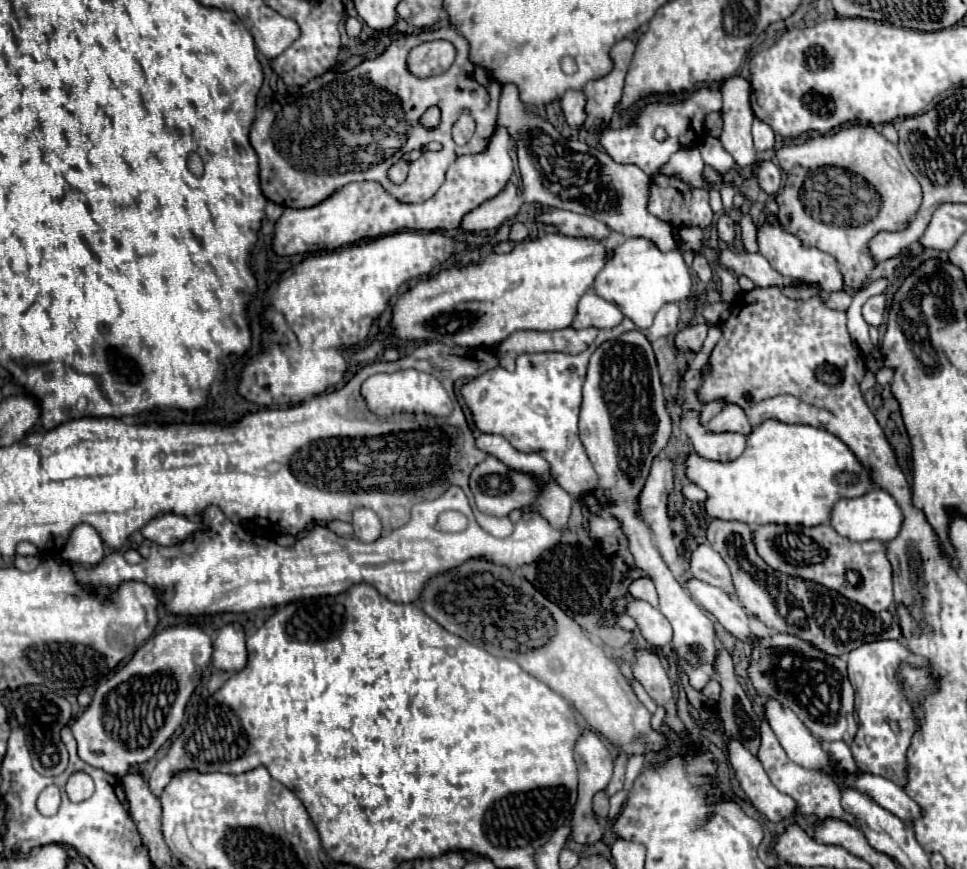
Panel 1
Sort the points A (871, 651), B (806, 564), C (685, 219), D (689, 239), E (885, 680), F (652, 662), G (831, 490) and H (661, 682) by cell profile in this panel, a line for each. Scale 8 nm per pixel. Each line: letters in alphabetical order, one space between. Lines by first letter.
A E
B
C
D
F H
G

